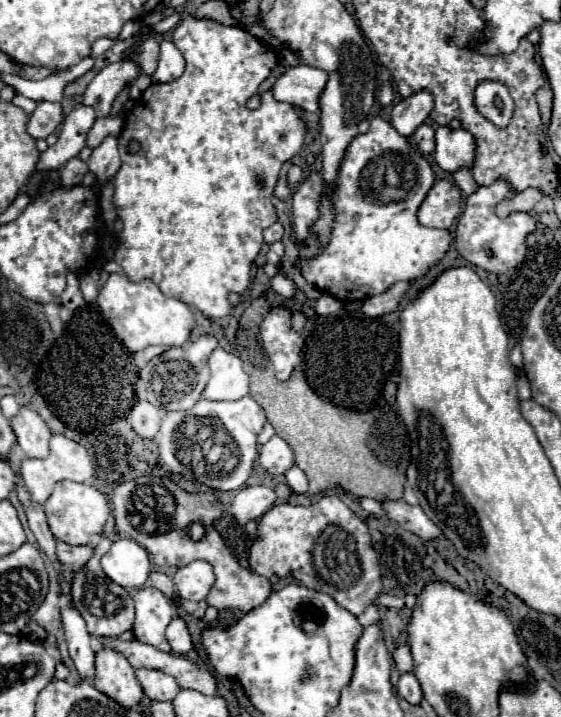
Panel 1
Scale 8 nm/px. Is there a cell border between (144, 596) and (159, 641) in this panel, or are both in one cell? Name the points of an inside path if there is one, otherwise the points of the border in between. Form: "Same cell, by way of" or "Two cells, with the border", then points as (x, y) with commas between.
Same cell, by way of (149, 629)

